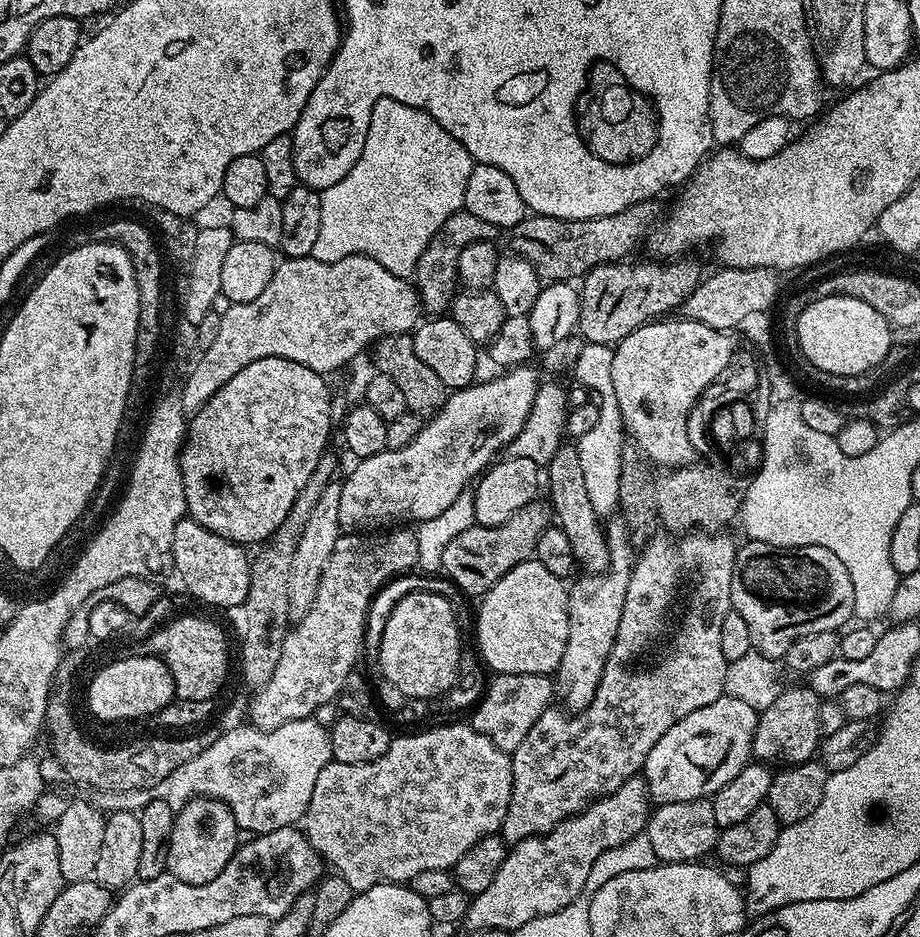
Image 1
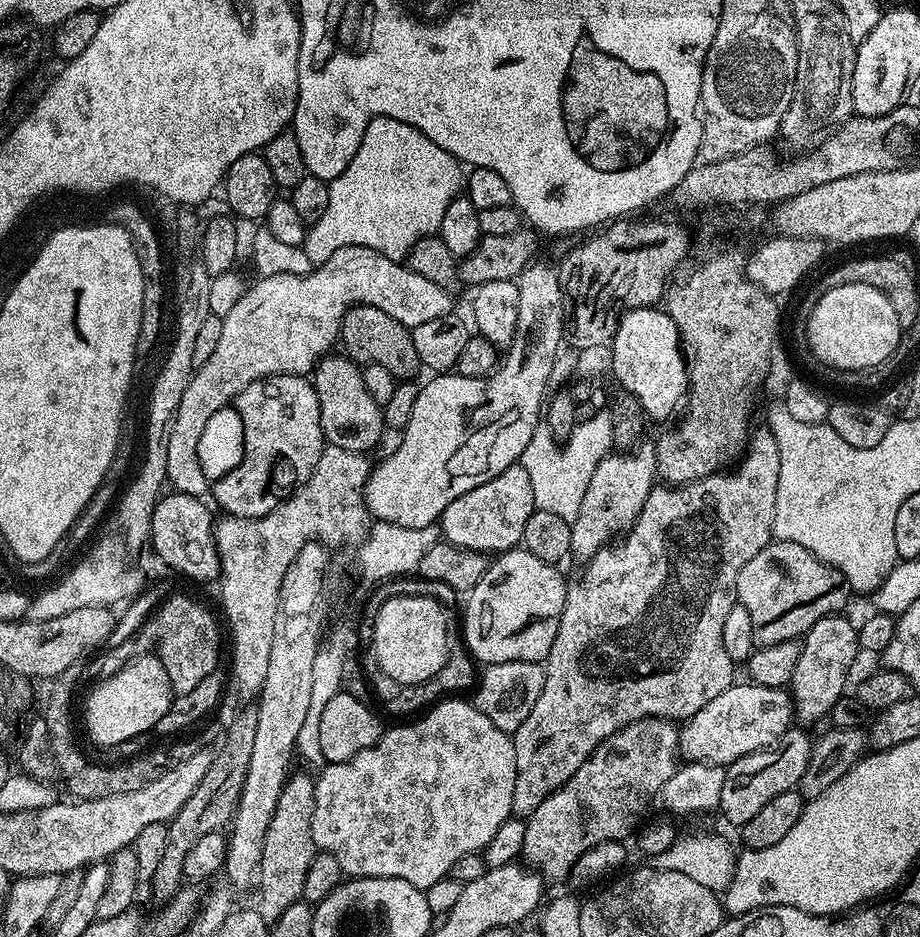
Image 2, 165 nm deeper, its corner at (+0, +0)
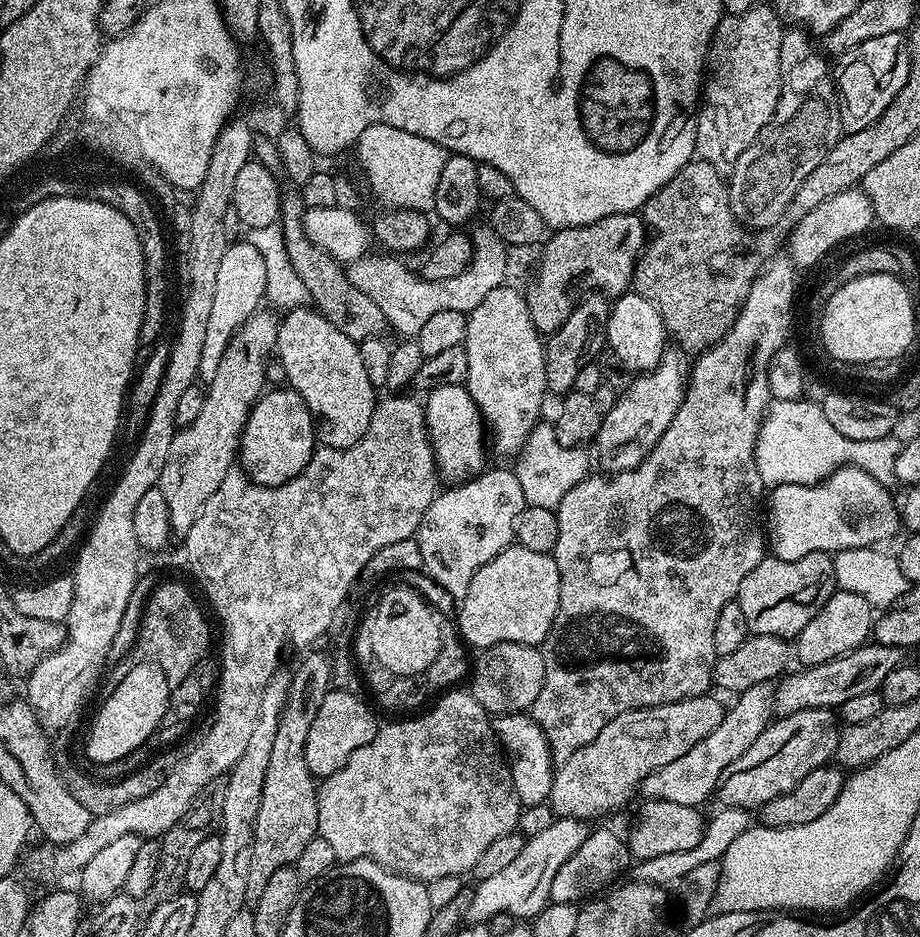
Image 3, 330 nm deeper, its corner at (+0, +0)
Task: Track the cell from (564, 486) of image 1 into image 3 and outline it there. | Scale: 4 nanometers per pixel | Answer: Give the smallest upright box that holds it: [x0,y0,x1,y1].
[544,295,609,396]

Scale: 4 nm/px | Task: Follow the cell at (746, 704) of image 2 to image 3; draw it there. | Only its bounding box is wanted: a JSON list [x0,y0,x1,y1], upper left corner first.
[775,642,901,717]

